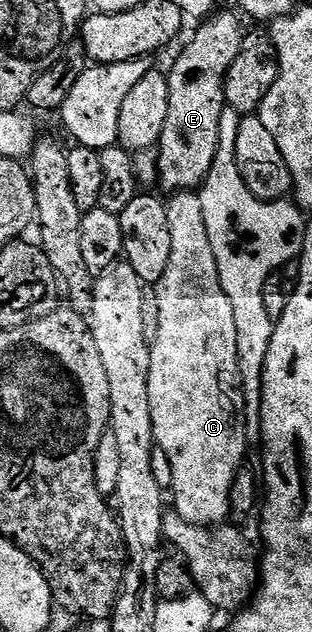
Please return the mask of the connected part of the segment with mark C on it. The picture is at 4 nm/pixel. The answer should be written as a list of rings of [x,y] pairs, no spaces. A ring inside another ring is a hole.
[[[174,192],[167,201],[167,223],[171,227],[171,259],[167,263],[167,271],[163,271],[163,279],[155,288],[159,303],[159,331],[151,338],[151,371],[149,372],[148,391],[151,399],[151,421],[153,423],[153,440],[156,448],[162,449],[171,463],[173,484],[171,486],[172,508],[187,523],[195,523],[206,527],[217,527],[230,520],[229,500],[231,487],[235,483],[235,475],[241,470],[245,457],[245,392],[241,386],[239,367],[239,343],[235,331],[235,311],[231,307],[231,299],[227,299],[227,291],[223,291],[223,283],[219,275],[219,267],[215,263],[215,251],[211,251],[211,239],[207,239],[207,223],[203,219],[203,203],[196,192]]]

